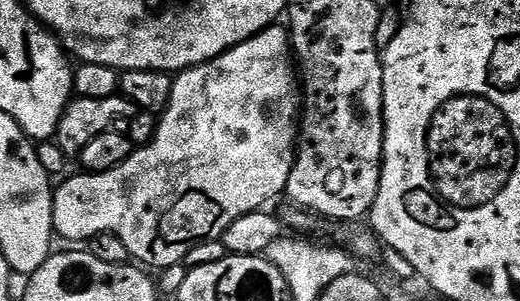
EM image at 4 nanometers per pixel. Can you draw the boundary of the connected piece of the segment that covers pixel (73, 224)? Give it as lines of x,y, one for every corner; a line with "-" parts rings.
271,25
248,39
225,51
207,63
190,67
187,71
177,72
173,76
172,97
166,110
161,112
158,120
158,132
152,142
139,146
116,169
108,169
99,175
81,173
57,184
54,193
54,229
59,236
67,235
70,239
89,241
97,235
115,235
128,245
131,260
150,267
174,267
197,243
205,239
221,240
226,231
242,215
253,211
261,211
273,201
276,195
281,196
288,185
290,170
294,164
296,144
300,138
300,75
296,70
296,60
292,54
290,36
287,28
282,25

